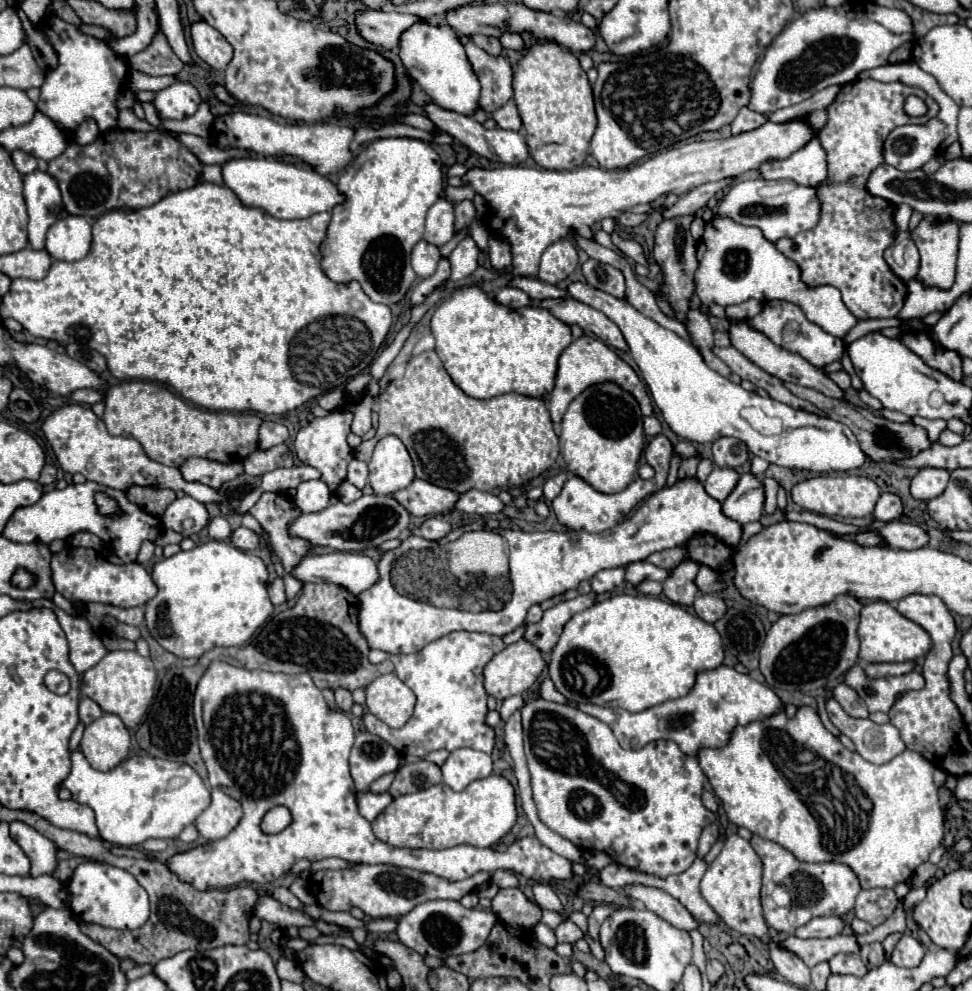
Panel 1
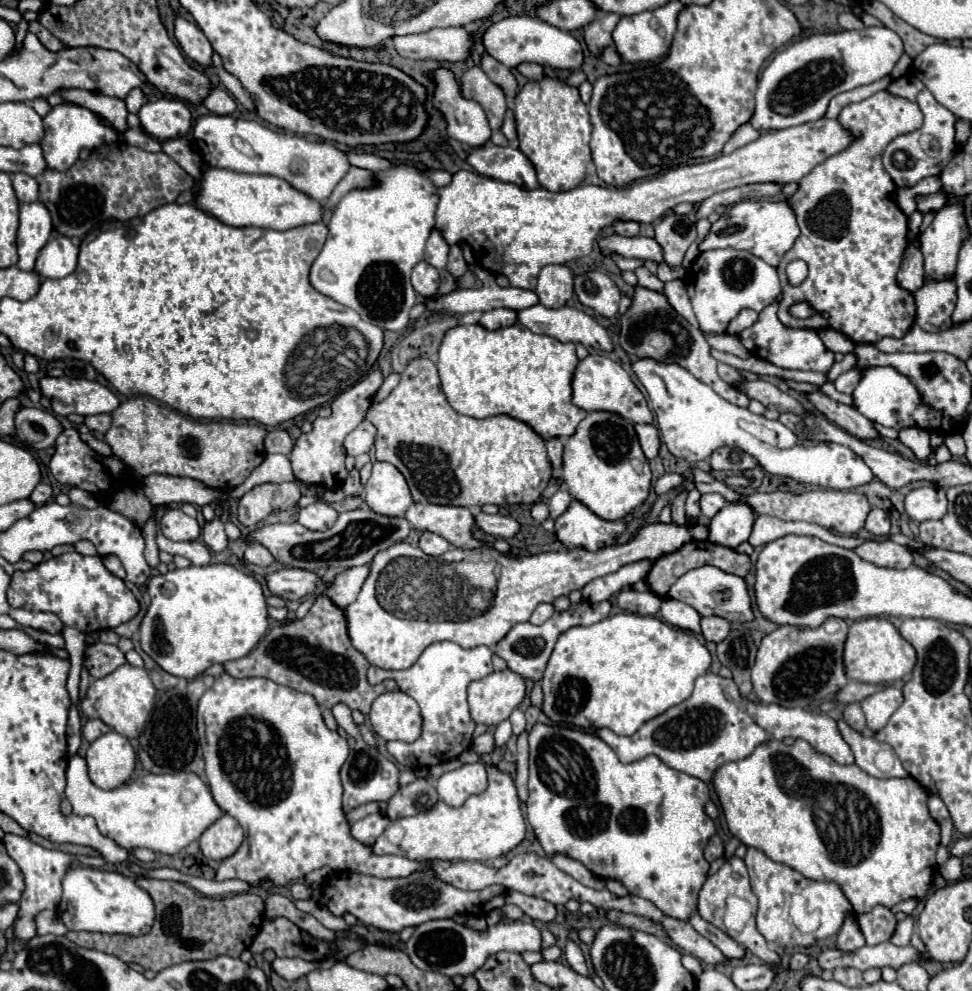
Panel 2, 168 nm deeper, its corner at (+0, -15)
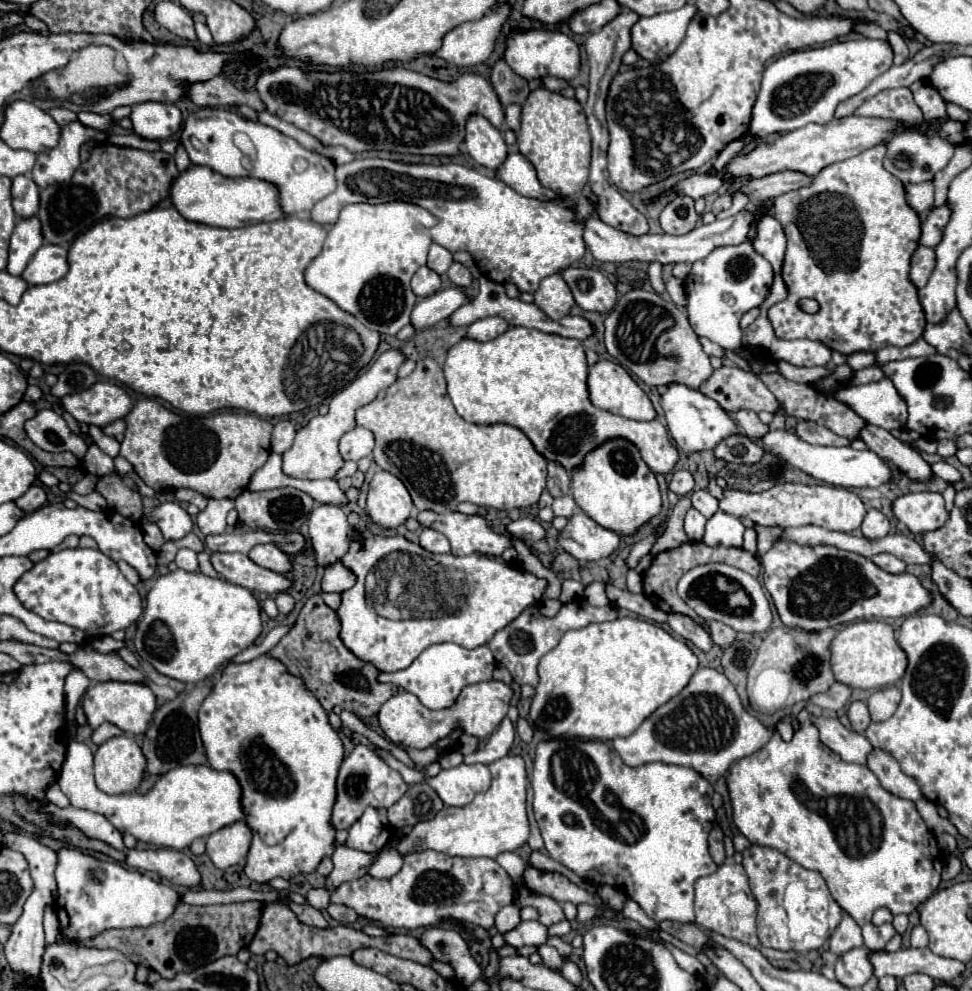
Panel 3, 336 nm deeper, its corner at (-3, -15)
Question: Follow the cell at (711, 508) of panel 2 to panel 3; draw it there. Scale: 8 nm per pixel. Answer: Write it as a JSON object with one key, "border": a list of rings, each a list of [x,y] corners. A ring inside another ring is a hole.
{"border":[[[705,489],[705,491],[693,491],[691,493],[691,503],[693,507],[703,513],[707,519],[719,511],[719,501],[715,497],[711,497],[711,493]]]}

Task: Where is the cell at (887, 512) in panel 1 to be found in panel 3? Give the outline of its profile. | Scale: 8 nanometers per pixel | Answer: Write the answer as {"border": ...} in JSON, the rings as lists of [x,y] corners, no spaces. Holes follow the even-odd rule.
{"border":[[[871,509],[861,523],[861,533],[867,539],[881,539],[889,533],[889,529],[891,529],[891,521],[881,511],[875,509]]]}

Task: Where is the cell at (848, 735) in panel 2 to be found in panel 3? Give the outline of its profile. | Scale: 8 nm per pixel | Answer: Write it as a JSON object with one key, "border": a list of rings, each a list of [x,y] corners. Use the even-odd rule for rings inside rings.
{"border":[[[875,749],[867,759],[867,767],[877,775],[877,779],[889,793],[893,793],[901,799],[909,799],[909,801],[919,801],[923,797],[923,793],[915,785],[915,781],[909,775],[905,775],[901,771],[899,763],[885,751]]]}

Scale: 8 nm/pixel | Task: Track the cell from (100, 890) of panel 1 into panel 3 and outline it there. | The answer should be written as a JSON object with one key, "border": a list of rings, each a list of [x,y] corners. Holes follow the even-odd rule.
{"border":[[[75,847],[57,849],[57,899],[53,903],[61,933],[69,941],[93,939],[107,929],[149,927],[173,915],[179,903],[179,891],[151,879],[147,873],[127,869],[117,861],[101,861]]]}

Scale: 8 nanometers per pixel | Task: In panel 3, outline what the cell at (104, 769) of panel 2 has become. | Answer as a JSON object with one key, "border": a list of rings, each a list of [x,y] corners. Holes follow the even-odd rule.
{"border":[[[109,739],[95,751],[95,783],[105,793],[131,793],[139,787],[147,761],[135,739]]]}

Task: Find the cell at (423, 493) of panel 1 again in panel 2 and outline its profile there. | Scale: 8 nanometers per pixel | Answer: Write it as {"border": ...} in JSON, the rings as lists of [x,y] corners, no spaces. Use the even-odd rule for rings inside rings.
{"border":[[[412,503],[406,511],[406,519],[414,529],[436,533],[454,547],[480,547],[480,541],[472,537],[474,517],[466,507]]]}

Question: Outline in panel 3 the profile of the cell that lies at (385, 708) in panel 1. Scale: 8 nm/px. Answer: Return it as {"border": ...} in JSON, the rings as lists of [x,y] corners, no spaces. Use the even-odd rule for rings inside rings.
{"border":[[[483,681],[483,683],[467,685],[463,687],[461,695],[455,699],[451,707],[445,707],[439,711],[427,709],[413,693],[399,691],[381,707],[381,715],[377,713],[377,717],[385,737],[389,737],[389,741],[393,741],[395,745],[405,743],[407,747],[427,749],[435,745],[439,739],[449,737],[459,727],[467,735],[473,735],[477,739],[487,739],[507,715],[509,701],[511,701],[511,687],[501,681]]]}

